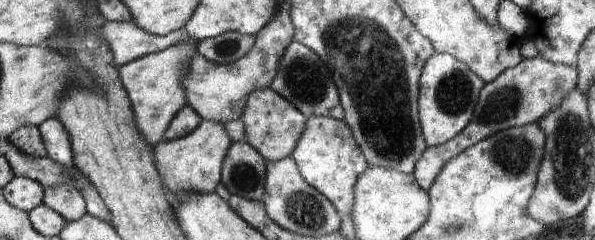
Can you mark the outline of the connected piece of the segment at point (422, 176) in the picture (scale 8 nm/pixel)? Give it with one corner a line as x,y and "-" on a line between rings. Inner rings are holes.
536,56
525,58
519,66
504,71
501,79
493,80
493,83
485,83
469,125
447,143
437,147
427,147
423,157
416,163
413,175
419,181
420,187
426,192
431,189
443,165
452,157
463,153
468,147
475,146
477,142
491,138
493,134
504,129
539,123
545,115
561,105
567,95
575,89
577,81
579,81
579,71
576,67
551,63
549,60

